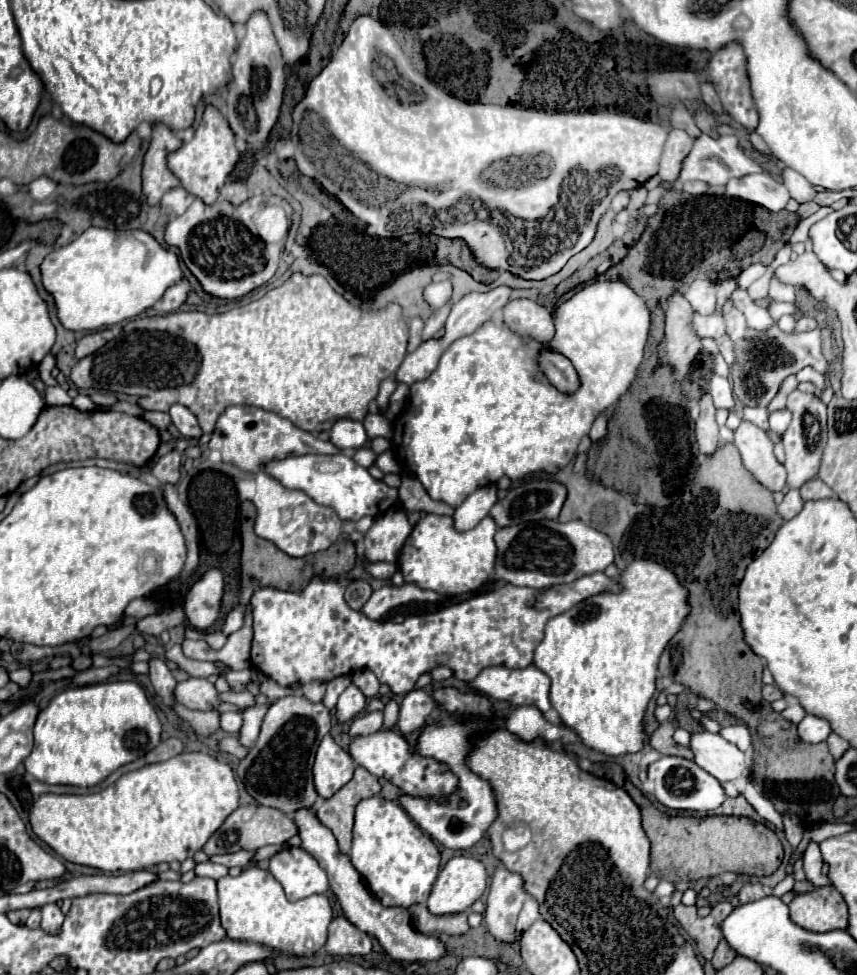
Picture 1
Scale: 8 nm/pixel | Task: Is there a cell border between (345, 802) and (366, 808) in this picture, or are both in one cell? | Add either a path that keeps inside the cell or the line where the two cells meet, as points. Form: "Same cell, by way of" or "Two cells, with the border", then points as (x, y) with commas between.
Two cells, with the border (348, 855), (352, 847), (354, 812), (357, 803), (359, 803), (361, 799), (380, 794)

